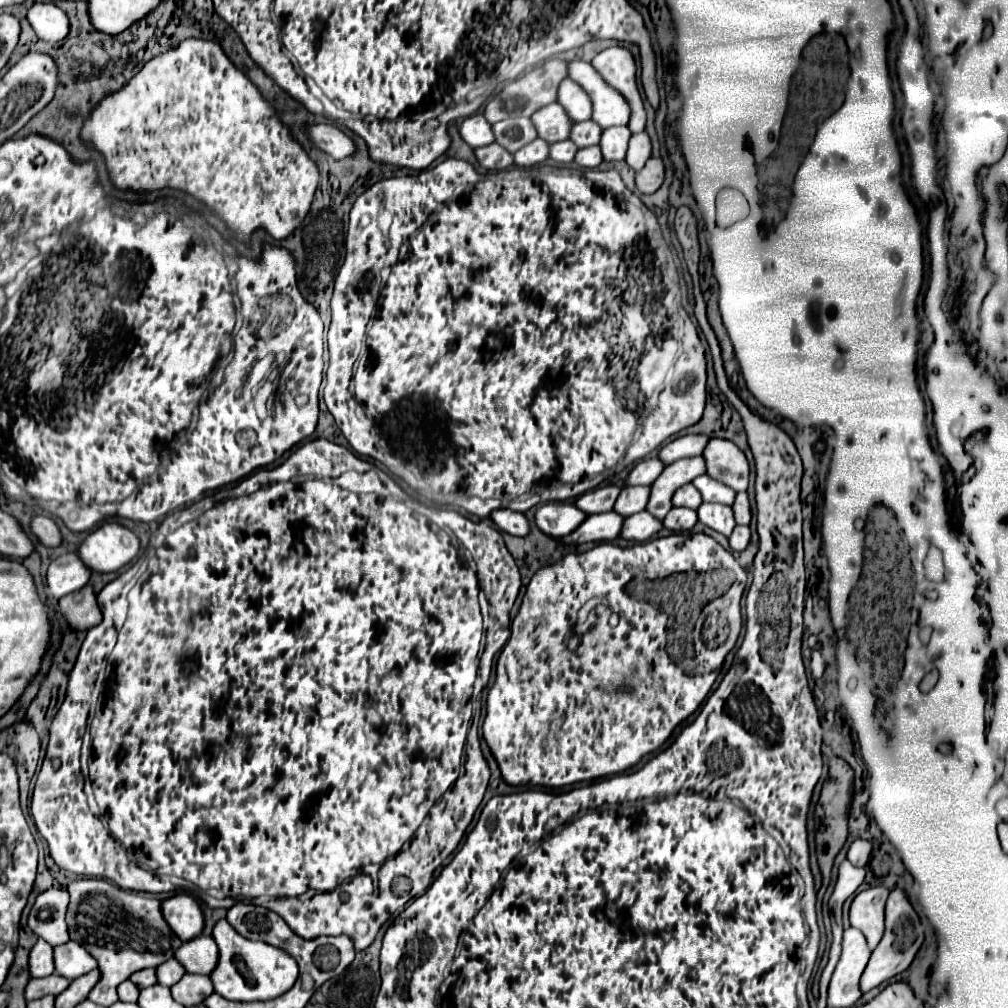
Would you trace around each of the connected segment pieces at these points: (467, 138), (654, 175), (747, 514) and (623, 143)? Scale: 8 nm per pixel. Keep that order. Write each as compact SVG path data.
M473 114L473 116L465 118L459 124L459 136L471 148L487 146L487 144L491 144L495 140L493 132L491 132L491 124L483 118L483 114Z
M649 158L647 164L635 174L635 186L641 194L653 194L663 182L663 162L659 158Z
M741 492L735 496L735 504L731 506L735 514L737 524L749 524L751 522L751 510L749 510L749 498L747 492Z
M611 126L603 130L603 140L599 140L599 148L603 152L603 158L607 162L611 160L623 160L627 150L627 140L631 132L627 126Z

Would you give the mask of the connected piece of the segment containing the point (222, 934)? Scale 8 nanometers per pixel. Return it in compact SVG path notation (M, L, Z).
M221 918L213 926L213 940L217 942L219 948L219 964L215 966L215 972L209 974L209 978L213 982L215 992L221 994L223 998L237 1002L271 1000L281 996L295 984L299 968L289 954L265 942L253 942L239 936L225 918Z

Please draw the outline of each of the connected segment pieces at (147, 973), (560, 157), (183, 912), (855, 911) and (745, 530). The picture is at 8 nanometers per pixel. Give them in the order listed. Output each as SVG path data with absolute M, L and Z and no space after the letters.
M147 968L147 970L139 970L135 972L135 976L129 976L129 980L137 986L137 988L147 988L155 984L155 970Z
M571 140L549 144L549 158L559 164L569 164L577 152L577 146Z
M175 894L163 904L163 918L173 928L173 932L179 936L179 940L187 942L201 934L203 930L203 914L193 896L187 894Z
M873 886L859 892L849 908L849 924L859 928L867 940L867 946L873 950L883 936L883 908L889 890L883 886Z
M735 526L733 534L729 536L729 546L733 552L741 552L745 550L745 546L749 544L749 526Z

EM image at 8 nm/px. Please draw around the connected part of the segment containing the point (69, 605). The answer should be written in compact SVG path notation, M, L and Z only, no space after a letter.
M83 586L81 590L63 596L59 600L59 612L75 632L85 632L101 622L101 610L91 586Z

